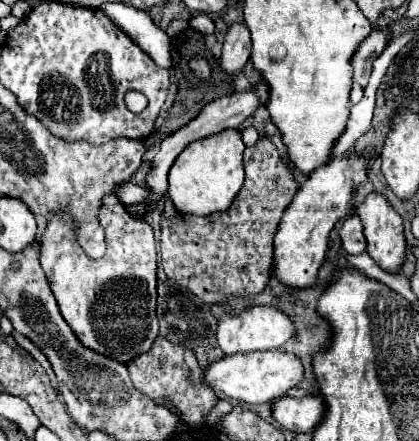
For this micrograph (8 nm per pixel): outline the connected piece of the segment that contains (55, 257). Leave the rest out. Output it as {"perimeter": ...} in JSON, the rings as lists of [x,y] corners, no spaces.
{"perimeter":[[[105,197],[99,211],[101,225],[105,229],[107,253],[101,259],[89,259],[85,251],[75,241],[75,223],[71,215],[57,213],[47,221],[47,229],[41,237],[41,267],[49,279],[51,291],[57,299],[59,311],[73,333],[79,337],[81,345],[95,349],[105,357],[129,363],[133,357],[151,349],[155,337],[159,335],[159,321],[155,315],[157,305],[157,259],[155,259],[155,237],[153,229],[145,219],[131,217],[117,197]]]}

